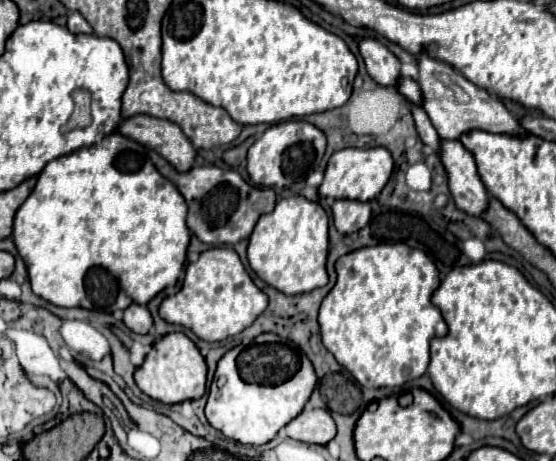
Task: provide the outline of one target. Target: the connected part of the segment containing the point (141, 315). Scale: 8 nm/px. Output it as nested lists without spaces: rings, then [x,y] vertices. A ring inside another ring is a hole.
[[[131,303],[125,311],[123,311],[123,323],[135,331],[135,333],[149,333],[151,331],[151,325],[153,325],[153,319],[151,319],[151,313],[147,311],[145,305],[137,305],[137,303]]]

